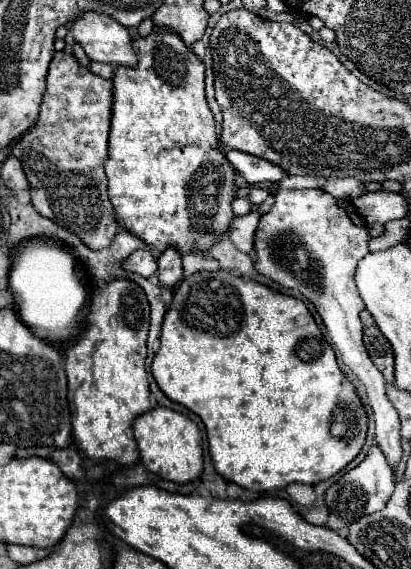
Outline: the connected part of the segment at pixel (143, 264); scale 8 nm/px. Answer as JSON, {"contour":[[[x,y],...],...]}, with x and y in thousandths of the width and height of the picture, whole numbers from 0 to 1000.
{"contour":[[[345,436],[345,439],[336,439],[331,446],[321,446],[307,457],[307,467],[302,471],[365,489],[365,485],[375,485],[384,478],[384,457],[380,457],[380,450],[365,439]]]}

